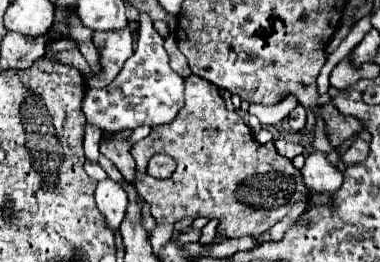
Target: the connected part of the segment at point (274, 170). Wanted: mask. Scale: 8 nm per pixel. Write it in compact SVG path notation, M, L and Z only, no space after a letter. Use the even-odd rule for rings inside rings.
M189 75L185 79L185 105L179 115L167 125L153 127L143 141L131 147L131 155L135 157L139 171L135 189L151 205L151 213L161 225L173 225L175 221L185 217L205 217L217 219L217 233L229 239L237 239L243 235L259 237L275 223L279 223L295 203L307 201L311 197L311 189L305 185L301 169L297 169L291 159L279 155L273 141L265 145L257 143L241 115L227 111L225 99L219 95L219 89L197 75ZM155 153L167 153L175 159L177 169L169 179L155 179L147 175L147 163Z

